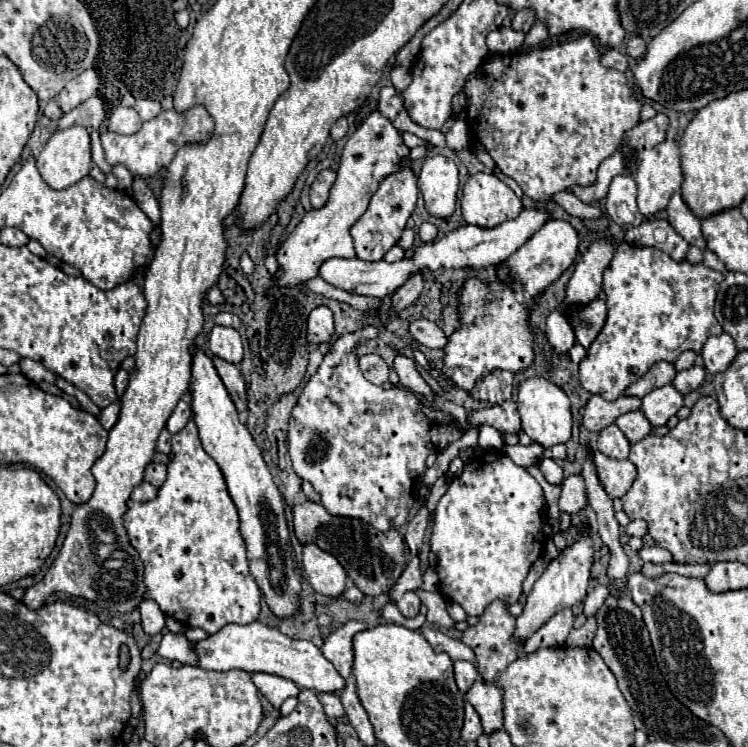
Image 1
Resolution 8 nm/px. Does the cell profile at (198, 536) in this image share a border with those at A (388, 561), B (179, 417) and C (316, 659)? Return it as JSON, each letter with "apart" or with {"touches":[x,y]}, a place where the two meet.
{"A":"apart","B":{"touches":[182,427]},"C":{"touches":[233,623]}}

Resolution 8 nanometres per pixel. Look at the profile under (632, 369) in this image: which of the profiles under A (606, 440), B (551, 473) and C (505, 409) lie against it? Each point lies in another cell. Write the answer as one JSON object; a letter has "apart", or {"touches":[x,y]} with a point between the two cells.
{"A":"apart","B":"apart","C":"apart"}

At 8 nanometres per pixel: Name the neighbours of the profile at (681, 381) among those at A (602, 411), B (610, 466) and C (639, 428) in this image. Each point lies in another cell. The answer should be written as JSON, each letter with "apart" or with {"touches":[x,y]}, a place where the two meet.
{"A":"apart","B":"apart","C":"apart"}

